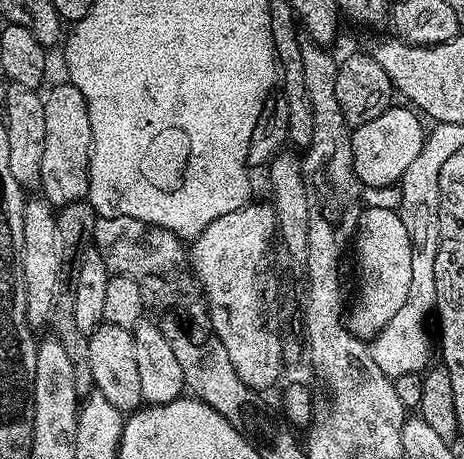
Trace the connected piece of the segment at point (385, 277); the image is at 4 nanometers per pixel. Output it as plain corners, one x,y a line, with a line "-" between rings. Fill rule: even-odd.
365,206
357,221
355,235
355,250
357,246
357,274
361,279
357,282
357,303
350,305
347,310
347,325
355,337
362,340
372,339
378,334
407,304
407,292
410,291
411,279
411,250
412,240
407,236
406,225
400,220
398,211
391,208
373,208

